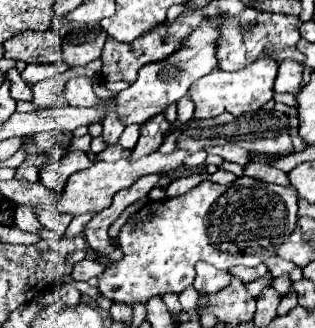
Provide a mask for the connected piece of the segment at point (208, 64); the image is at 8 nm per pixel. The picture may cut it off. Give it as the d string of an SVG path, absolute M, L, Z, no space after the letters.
M222 16L206 18L204 22L200 22L200 26L194 32L190 32L190 36L186 36L184 44L172 56L140 68L136 82L130 88L118 92L116 96L116 112L124 126L144 124L148 118L164 112L172 102L178 102L188 94L188 88L192 86L194 80L218 68L216 44L220 40L220 24L222 24Z

